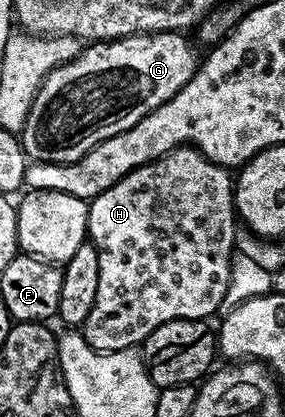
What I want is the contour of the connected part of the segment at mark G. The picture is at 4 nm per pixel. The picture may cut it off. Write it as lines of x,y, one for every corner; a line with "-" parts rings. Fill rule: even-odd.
183,32
150,33
135,37
117,37
114,41
101,41
81,48
73,61
59,65
45,79
30,111
26,115
23,133
19,134
24,151
32,161
55,165
69,165
80,161
94,146
106,139
134,127
148,113
164,105
196,74
198,57
192,54

